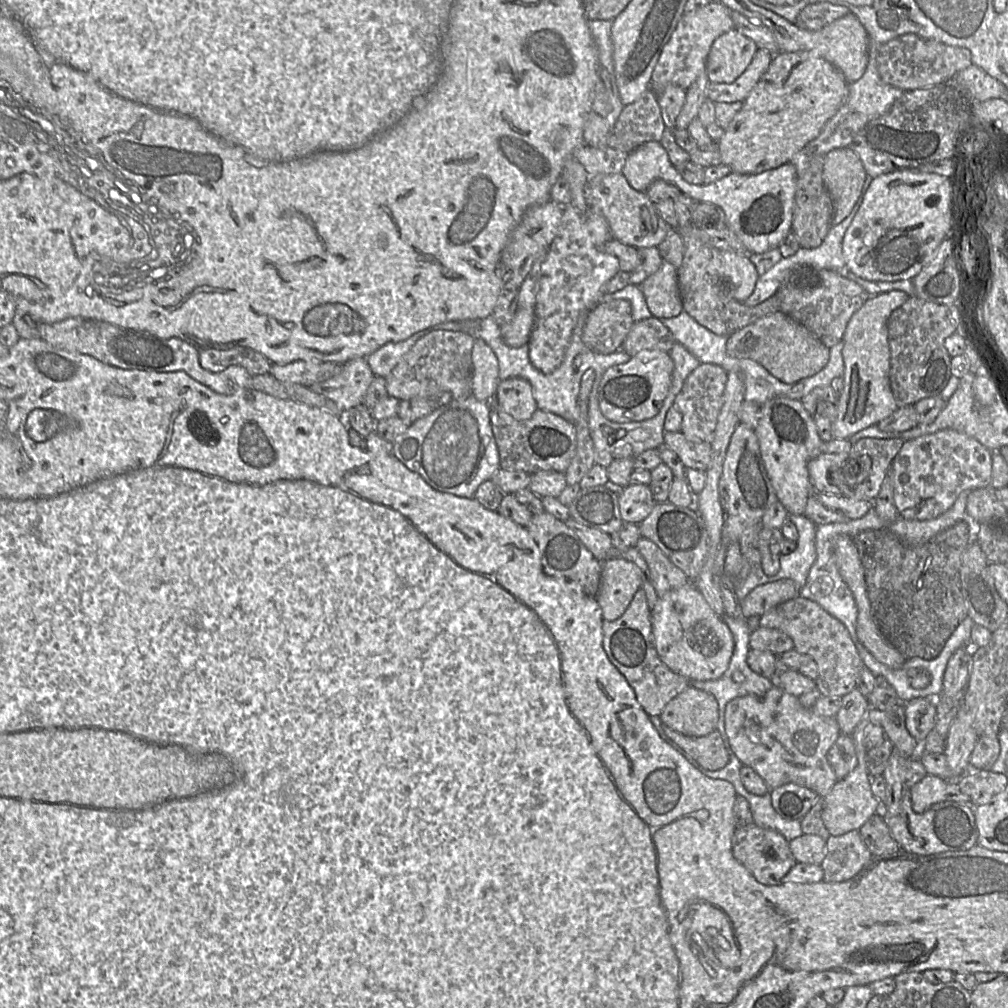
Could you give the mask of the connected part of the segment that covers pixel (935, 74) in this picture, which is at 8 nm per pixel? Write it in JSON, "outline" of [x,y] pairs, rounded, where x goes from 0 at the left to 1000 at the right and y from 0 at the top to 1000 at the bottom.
{"outline":[[[907,33],[896,34],[875,43],[870,52],[870,68],[874,78],[896,90],[938,82],[963,63],[963,53],[959,48],[917,39]]]}

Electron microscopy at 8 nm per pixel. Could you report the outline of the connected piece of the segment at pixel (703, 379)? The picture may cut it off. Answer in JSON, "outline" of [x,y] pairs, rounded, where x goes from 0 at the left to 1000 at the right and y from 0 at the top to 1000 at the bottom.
{"outline":[[[694,360],[680,376],[678,384],[670,394],[667,404],[677,412],[675,430],[677,430],[682,437],[690,439],[706,438],[712,413],[717,402],[720,379],[720,368],[712,362],[701,360]]]}

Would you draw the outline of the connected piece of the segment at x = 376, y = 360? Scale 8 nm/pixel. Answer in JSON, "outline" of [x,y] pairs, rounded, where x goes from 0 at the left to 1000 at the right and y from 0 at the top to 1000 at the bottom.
{"outline":[[[427,326],[416,328],[406,335],[396,339],[386,339],[362,356],[372,373],[383,374],[394,362],[396,357],[408,346],[413,338]]]}

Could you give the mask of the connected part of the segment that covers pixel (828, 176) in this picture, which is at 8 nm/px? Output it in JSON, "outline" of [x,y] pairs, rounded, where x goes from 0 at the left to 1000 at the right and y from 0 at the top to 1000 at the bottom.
{"outline":[[[842,146],[817,154],[816,181],[827,205],[825,224],[843,212],[849,212],[865,178],[851,154]]]}

